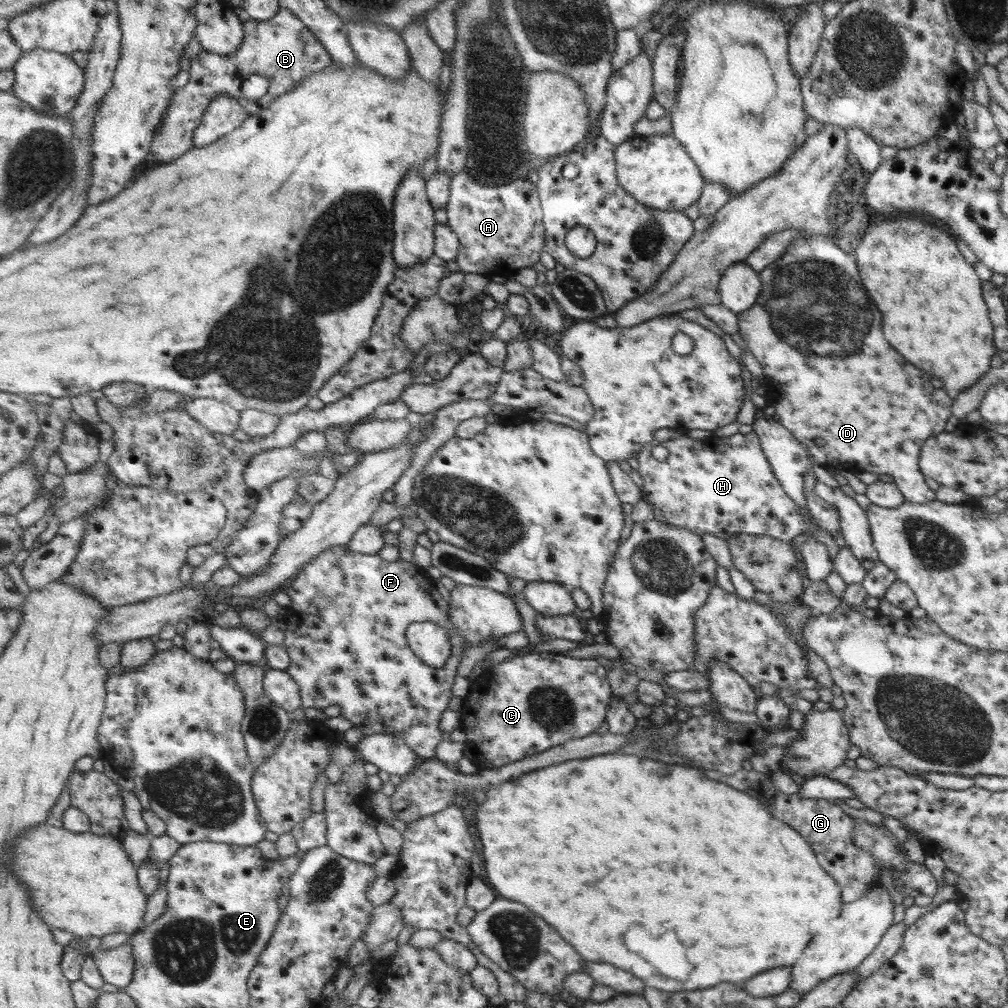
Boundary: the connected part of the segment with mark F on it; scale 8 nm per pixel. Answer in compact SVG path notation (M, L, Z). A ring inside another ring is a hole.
M335 546L333 549L321 554L315 561L309 565L305 565L297 577L292 580L292 586L289 586L287 590L284 590L291 598L291 605L286 608L285 616L285 640L284 645L288 649L291 665L286 670L300 686L300 693L302 694L302 706L307 708L324 709L327 706L338 705L340 708L340 714L351 719L353 721L353 728L359 728L362 734L395 734L397 738L405 739L409 747L414 751L417 751L417 755L423 760L429 760L429 758L437 758L437 747L443 741L443 730L441 730L441 717L444 716L445 710L448 709L449 700L453 699L451 694L451 688L455 684L455 670L459 666L459 662L464 652L464 644L467 643L465 636L455 632L452 636L452 643L454 644L454 656L443 668L433 668L428 663L424 663L420 660L419 656L413 653L411 647L409 647L408 638L406 636L409 625L414 622L431 621L436 622L438 625L444 627L453 627L453 622L449 620L449 603L447 600L437 592L435 588L434 580L425 575L423 569L420 569L416 565L409 562L405 562L399 559L397 562L391 562L380 558L378 555L361 554L357 552L345 552L343 546Z

